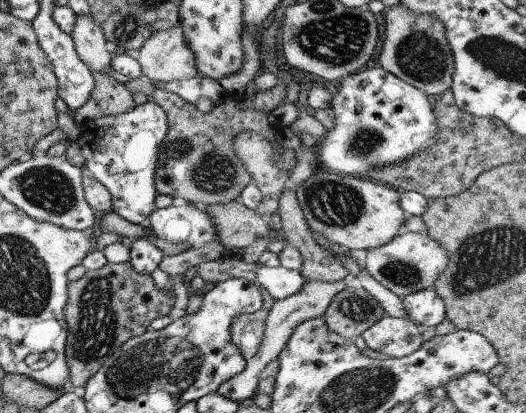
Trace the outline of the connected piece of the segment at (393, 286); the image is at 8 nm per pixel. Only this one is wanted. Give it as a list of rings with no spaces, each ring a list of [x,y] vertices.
[[[403,230],[389,242],[368,249],[361,264],[375,282],[402,298],[419,290],[431,289],[435,278],[439,277],[441,270],[445,270],[447,260],[447,252],[424,232]]]

